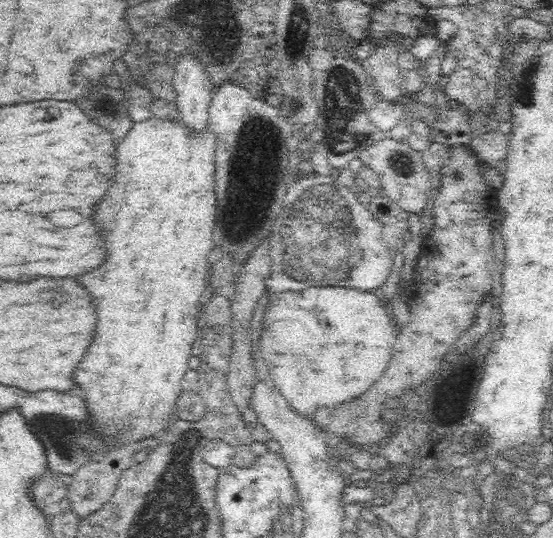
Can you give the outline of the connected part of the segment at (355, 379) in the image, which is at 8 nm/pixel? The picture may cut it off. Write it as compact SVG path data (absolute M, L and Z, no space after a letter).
M307 286L303 292L285 291L285 294L269 298L262 318L260 342L263 348L259 349L271 370L269 382L278 388L292 408L305 415L321 404L335 406L347 402L375 384L389 366L396 335L394 318L375 294L344 286Z

